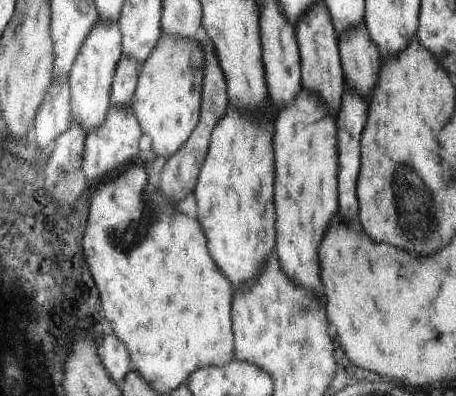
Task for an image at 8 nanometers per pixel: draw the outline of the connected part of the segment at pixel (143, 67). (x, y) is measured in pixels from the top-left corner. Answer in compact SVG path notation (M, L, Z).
M162 32L158 46L140 64L131 108L135 110L143 132L151 136L153 152L163 158L169 158L185 146L201 122L206 53L198 39L200 37L185 40L183 36L169 36Z

